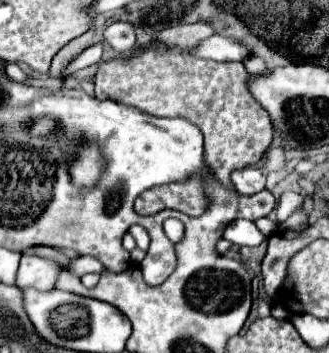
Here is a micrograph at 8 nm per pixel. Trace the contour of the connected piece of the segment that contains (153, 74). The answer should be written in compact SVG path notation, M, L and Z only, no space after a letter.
M181 24L167 28L159 34L159 40L169 46L167 52L153 52L143 50L137 56L131 58L119 58L109 60L107 64L101 64L95 76L95 98L97 100L115 100L127 106L135 106L141 112L147 112L151 116L183 116L191 120L205 136L205 154L203 162L213 172L211 176L221 182L225 188L235 190L231 182L231 172L243 170L247 166L257 164L265 150L271 146L273 140L273 126L269 120L269 114L261 108L261 104L251 96L247 90L247 70L243 62L213 62L213 60L197 60L187 54L187 50L195 48L199 40L215 34L215 30L209 24Z

